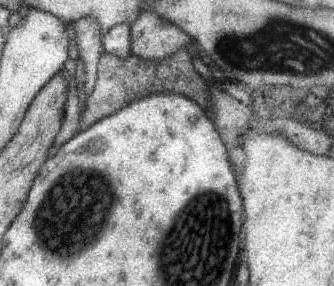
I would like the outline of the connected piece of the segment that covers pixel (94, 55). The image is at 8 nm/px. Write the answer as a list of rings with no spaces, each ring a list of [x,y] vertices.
[[[81,18],[73,23],[73,28],[75,28],[75,44],[79,50],[79,59],[83,62],[86,73],[84,88],[89,92],[95,86],[97,79],[97,64],[103,53],[103,33],[99,22],[95,22],[93,18]]]

